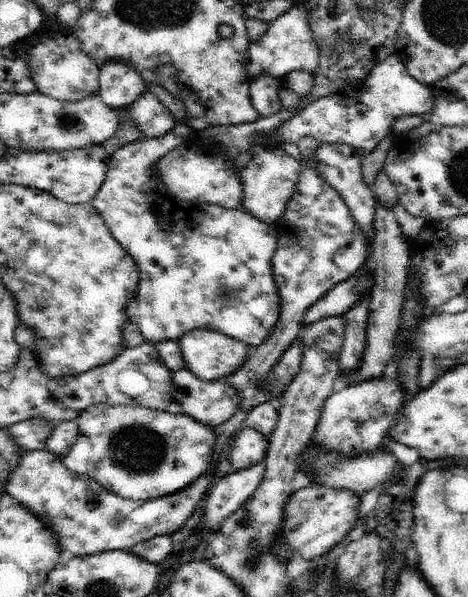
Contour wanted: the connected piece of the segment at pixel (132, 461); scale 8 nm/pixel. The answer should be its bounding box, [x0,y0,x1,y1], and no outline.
[59,404,215,500]

